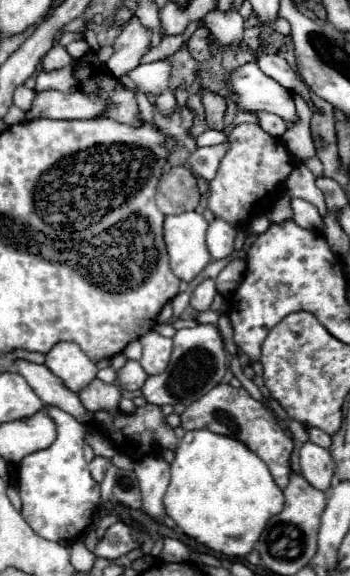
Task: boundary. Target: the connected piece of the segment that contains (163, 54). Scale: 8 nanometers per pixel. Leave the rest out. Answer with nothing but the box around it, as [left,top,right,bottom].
[141,21,199,63]

